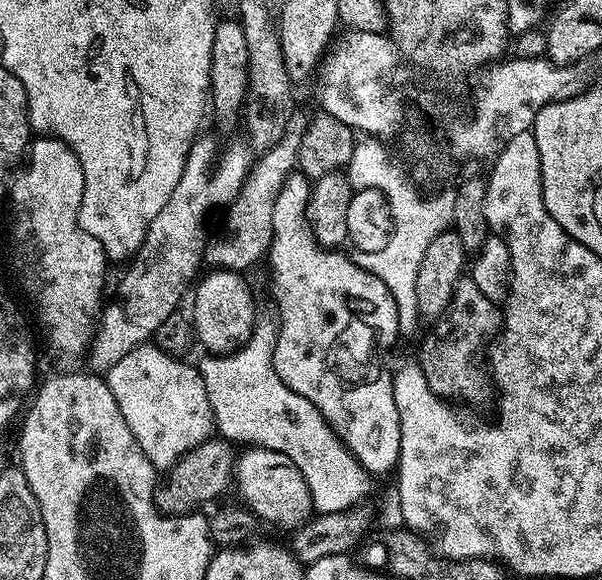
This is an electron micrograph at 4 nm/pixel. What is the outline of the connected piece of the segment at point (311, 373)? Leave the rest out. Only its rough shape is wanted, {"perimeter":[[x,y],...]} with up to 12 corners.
{"perimeter":[[300,171],[267,266],[279,379],[370,475],[401,460],[391,291],[317,241]]}

